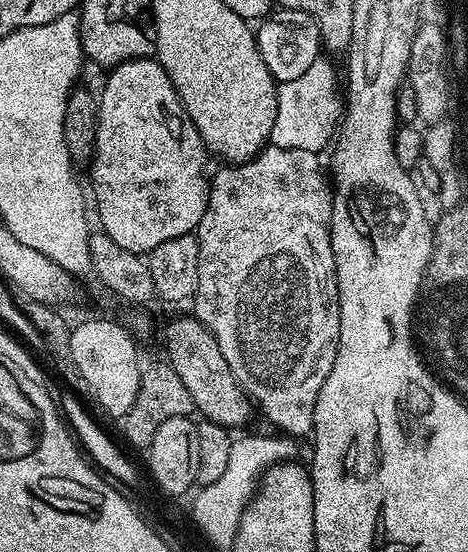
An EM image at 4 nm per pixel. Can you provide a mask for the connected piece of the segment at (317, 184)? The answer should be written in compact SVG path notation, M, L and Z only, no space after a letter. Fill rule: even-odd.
M269 144L257 157L245 161L242 165L229 164L228 169L220 169L210 177L208 190L208 206L197 223L194 236L198 243L198 287L194 298L194 315L210 330L214 339L218 339L218 347L222 347L222 356L234 375L241 389L252 398L255 408L264 412L264 417L272 425L277 425L281 434L293 439L301 439L313 432L314 407L318 399L318 391L322 391L322 383L326 383L326 375L330 375L330 367L334 367L334 359L338 351L340 338L340 300L336 286L336 264L332 250L332 195L333 186L326 176L326 169L320 166L319 156L305 149L283 149Z

